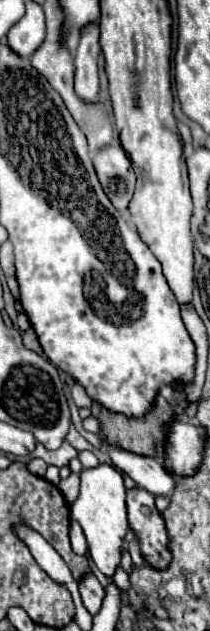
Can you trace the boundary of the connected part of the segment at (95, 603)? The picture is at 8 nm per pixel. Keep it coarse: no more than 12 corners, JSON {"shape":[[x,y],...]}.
{"shape":[[94,575],[80,581],[80,595],[90,615],[102,607],[104,587]]}

